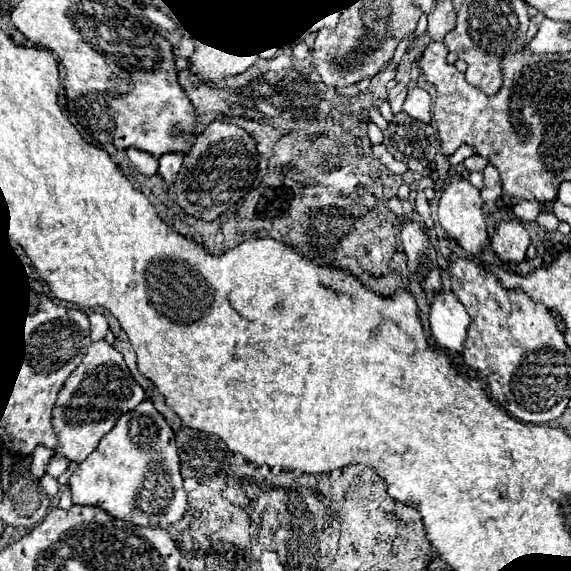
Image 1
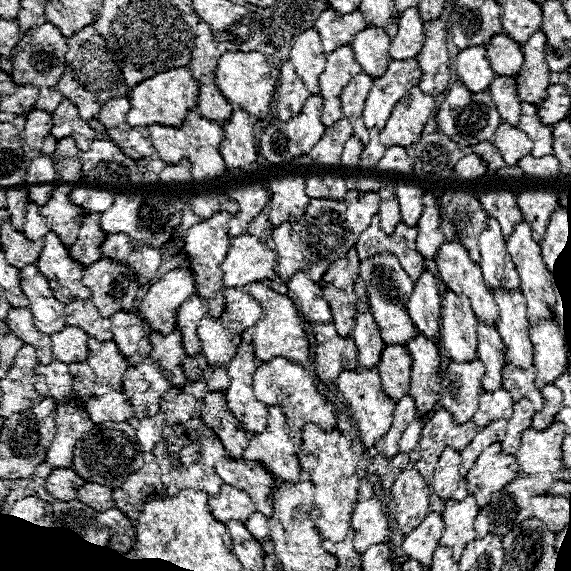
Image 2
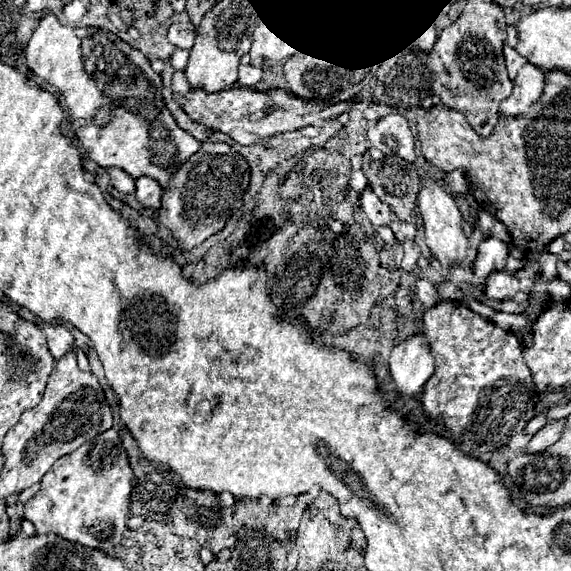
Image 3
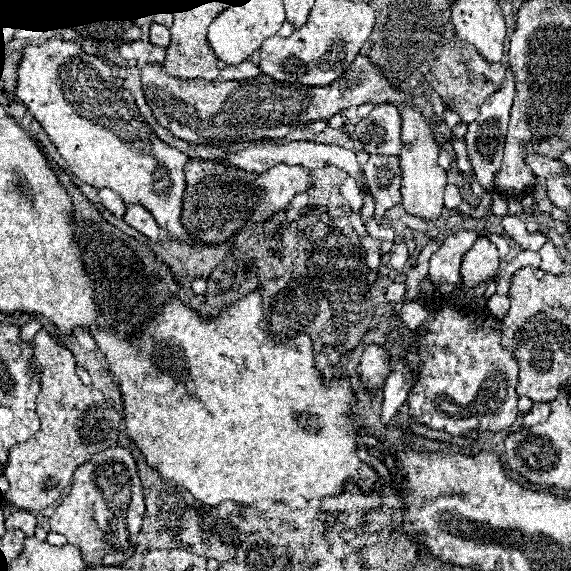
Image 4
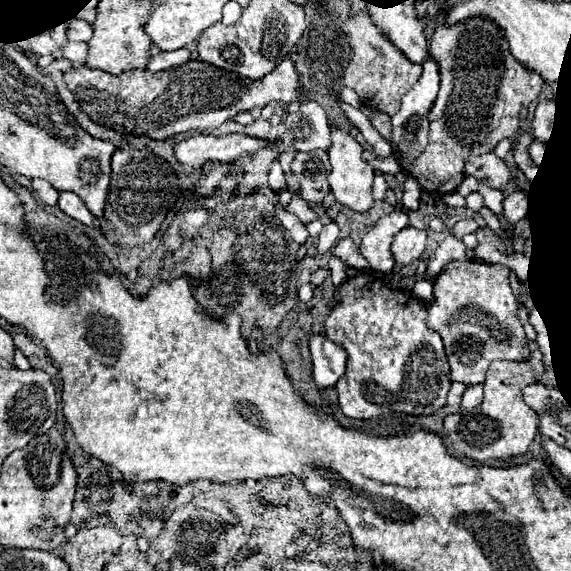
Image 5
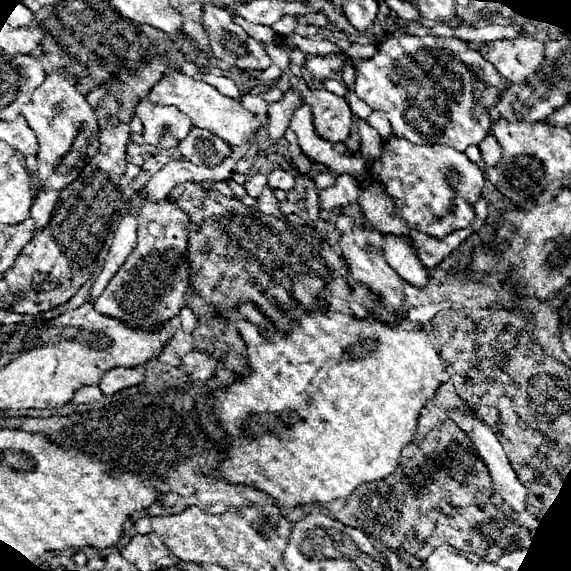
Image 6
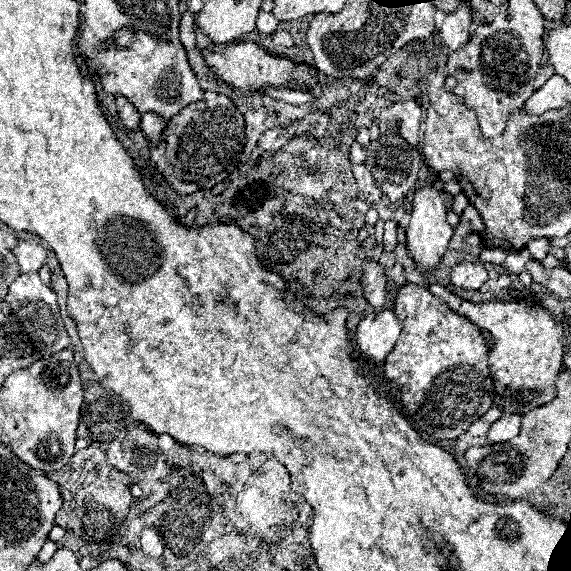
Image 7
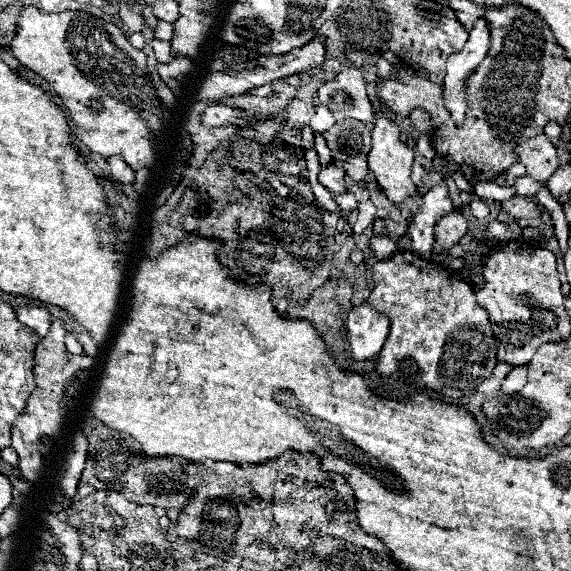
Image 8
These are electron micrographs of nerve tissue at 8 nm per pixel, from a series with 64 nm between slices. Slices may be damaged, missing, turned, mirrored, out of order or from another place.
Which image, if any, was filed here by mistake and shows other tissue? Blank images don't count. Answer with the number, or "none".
2

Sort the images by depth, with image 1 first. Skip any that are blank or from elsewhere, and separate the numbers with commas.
1, 7, 3, 8, 5, 4, 6

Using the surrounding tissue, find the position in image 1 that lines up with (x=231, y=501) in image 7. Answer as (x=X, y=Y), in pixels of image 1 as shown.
(x=329, y=521)

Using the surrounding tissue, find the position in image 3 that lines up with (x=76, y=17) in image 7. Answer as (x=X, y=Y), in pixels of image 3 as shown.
(x=54, y=103)

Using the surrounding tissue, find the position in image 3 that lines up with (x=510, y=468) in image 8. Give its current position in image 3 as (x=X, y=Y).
(x=517, y=531)

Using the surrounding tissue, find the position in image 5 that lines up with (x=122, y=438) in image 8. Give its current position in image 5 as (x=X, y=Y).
(x=108, y=466)

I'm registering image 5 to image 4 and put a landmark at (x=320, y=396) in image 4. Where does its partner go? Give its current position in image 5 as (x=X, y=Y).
(x=248, y=380)

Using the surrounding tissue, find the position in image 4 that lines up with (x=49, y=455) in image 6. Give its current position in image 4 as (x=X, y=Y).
(x=41, y=207)

